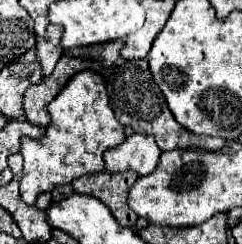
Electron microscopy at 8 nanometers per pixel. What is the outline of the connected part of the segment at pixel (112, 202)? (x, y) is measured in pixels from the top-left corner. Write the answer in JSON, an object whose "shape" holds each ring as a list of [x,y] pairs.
{"shape":[[[125,170],[125,172],[117,172],[117,174],[101,172],[101,174],[81,176],[81,178],[73,180],[71,186],[79,194],[89,194],[89,196],[103,200],[121,226],[135,228],[137,214],[129,208],[127,196],[137,178],[139,178],[137,172],[133,172],[133,170]]]}

